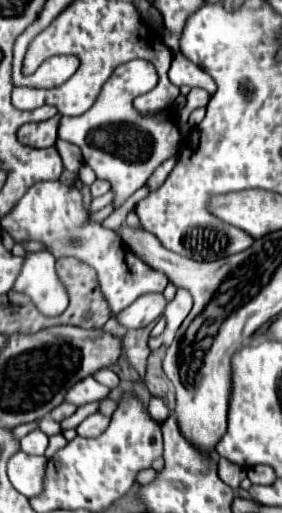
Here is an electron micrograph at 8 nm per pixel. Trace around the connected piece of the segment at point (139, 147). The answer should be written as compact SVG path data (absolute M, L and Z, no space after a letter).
M133 60L115 68L107 84L101 88L97 102L77 118L59 120L59 138L77 144L83 150L85 164L93 168L99 180L107 180L113 192L115 210L139 190L153 170L167 158L175 156L181 134L171 120L171 108L159 116L141 116L131 106L131 96L141 96L157 84L157 72L147 60Z

